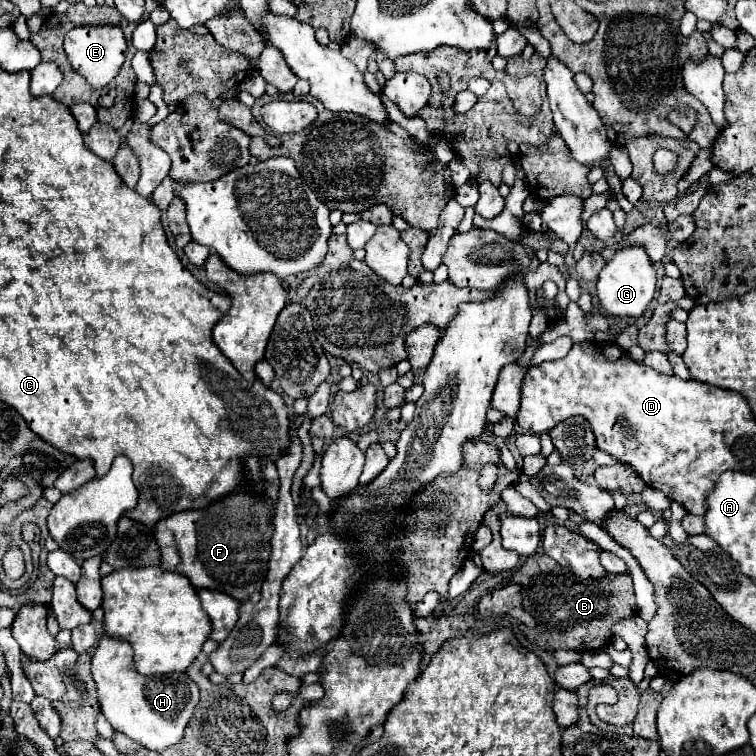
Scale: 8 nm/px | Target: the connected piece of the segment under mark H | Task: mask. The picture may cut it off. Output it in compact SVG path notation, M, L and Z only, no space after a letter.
M106 633L92 655L92 679L98 689L100 709L108 723L152 751L164 751L178 743L198 705L198 687L186 673L144 677L134 667L130 643Z

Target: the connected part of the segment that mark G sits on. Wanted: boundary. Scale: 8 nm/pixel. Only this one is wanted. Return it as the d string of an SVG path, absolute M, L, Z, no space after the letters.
M628 245L614 253L610 261L606 261L602 275L598 277L598 299L600 307L614 317L640 317L648 303L654 297L656 287L656 269L642 245Z

